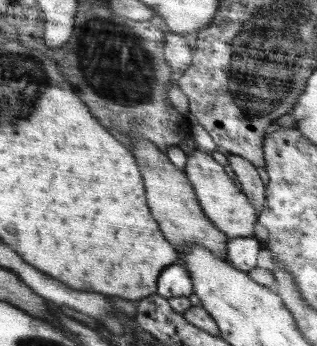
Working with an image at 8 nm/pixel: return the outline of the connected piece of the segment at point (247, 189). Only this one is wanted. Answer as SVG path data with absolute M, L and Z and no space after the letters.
M230 153L227 158L237 176L237 182L240 183L241 191L248 197L248 202L257 210L257 213L260 214L265 207L266 193L265 185L260 179L256 167L250 161L233 153Z

